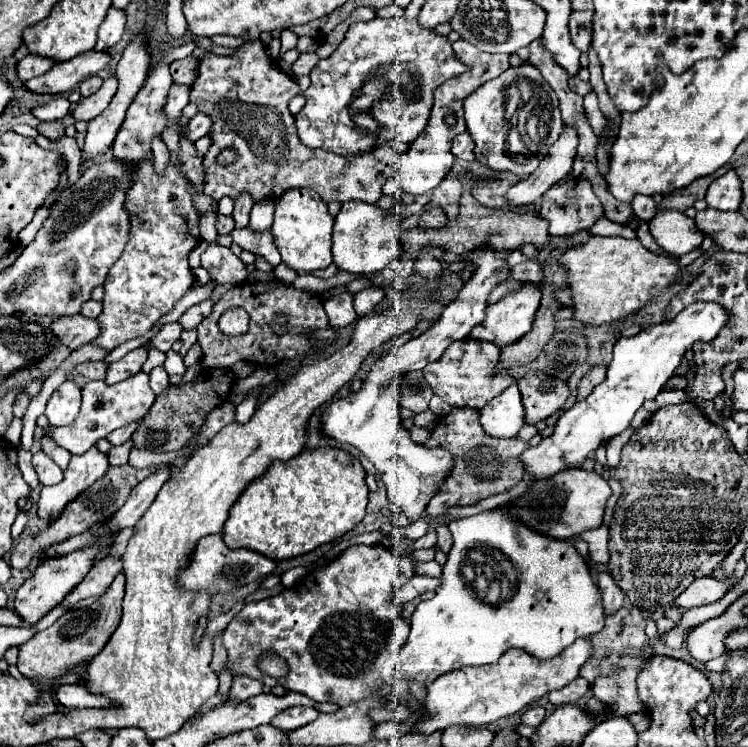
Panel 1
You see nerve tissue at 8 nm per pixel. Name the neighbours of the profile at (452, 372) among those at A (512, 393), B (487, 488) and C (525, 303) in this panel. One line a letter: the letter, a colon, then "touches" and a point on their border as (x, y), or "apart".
A: touches (496, 395)
B: touches (470, 407)
C: touches (484, 341)

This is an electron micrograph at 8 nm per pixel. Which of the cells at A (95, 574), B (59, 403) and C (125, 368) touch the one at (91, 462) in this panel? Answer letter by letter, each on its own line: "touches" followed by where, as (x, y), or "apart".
A: apart
B: apart
C: apart

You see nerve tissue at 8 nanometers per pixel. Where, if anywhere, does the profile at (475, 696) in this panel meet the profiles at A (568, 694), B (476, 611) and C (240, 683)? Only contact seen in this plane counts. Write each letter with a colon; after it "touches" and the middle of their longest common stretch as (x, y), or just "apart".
A: touches (562, 687)
B: touches (503, 653)
C: apart

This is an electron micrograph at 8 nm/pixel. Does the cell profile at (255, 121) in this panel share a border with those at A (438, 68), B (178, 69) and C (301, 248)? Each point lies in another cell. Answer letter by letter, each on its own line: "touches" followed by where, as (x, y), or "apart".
A: touches (328, 150)
B: touches (197, 72)
C: touches (300, 188)

